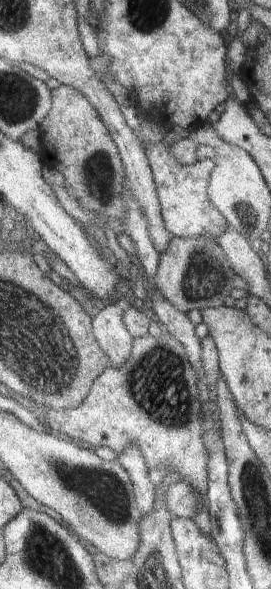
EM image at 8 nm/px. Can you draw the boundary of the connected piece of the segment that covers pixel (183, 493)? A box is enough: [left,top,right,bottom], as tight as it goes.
[168,479,208,520]

